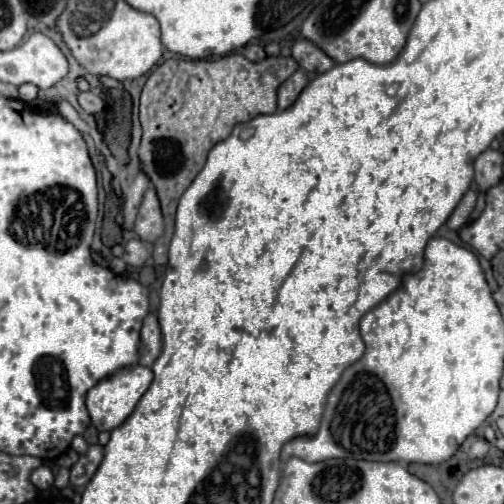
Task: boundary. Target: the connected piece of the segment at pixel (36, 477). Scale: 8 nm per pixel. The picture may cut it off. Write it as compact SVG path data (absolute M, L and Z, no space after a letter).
M41 465L39 469L35 469L31 473L31 483L37 487L37 489L47 489L53 485L53 473L47 465Z

